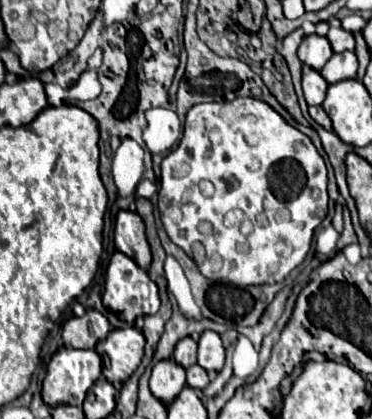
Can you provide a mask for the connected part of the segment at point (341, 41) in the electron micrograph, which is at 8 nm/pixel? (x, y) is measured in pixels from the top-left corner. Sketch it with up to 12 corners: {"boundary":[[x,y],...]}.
{"boundary":[[331,17],[327,39],[333,53],[353,51],[353,35]]}

